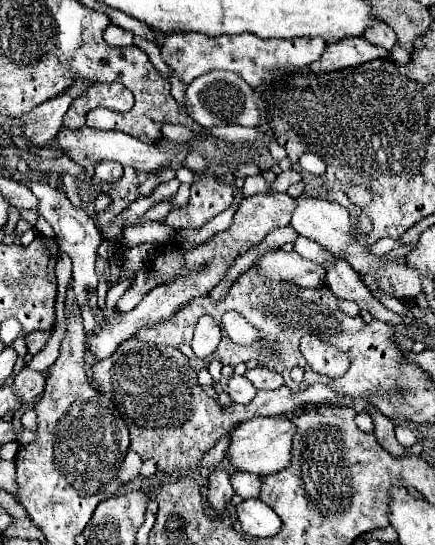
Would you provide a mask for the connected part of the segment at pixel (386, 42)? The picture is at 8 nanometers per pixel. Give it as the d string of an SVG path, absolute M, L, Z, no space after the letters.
M374 20L370 28L366 28L364 32L364 38L376 46L382 46L386 50L392 50L392 46L396 44L396 34L390 26L386 26L382 20Z

